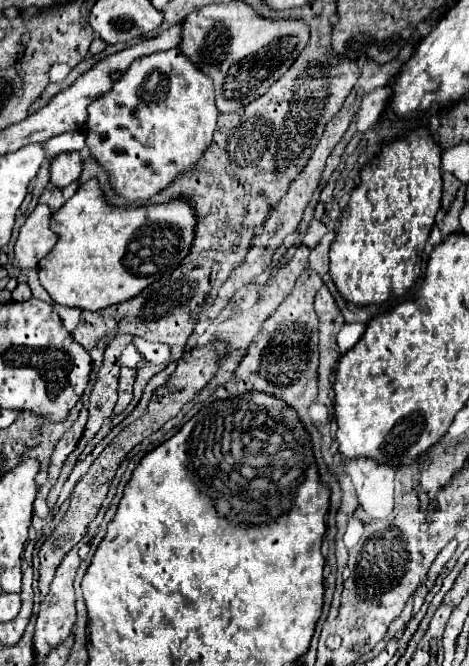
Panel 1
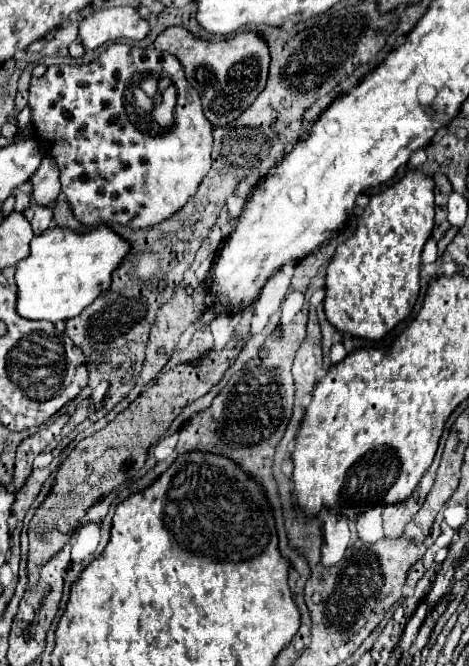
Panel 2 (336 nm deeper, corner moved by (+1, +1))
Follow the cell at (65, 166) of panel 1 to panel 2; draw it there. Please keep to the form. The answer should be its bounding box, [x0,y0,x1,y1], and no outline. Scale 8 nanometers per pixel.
[29,157,59,205]

